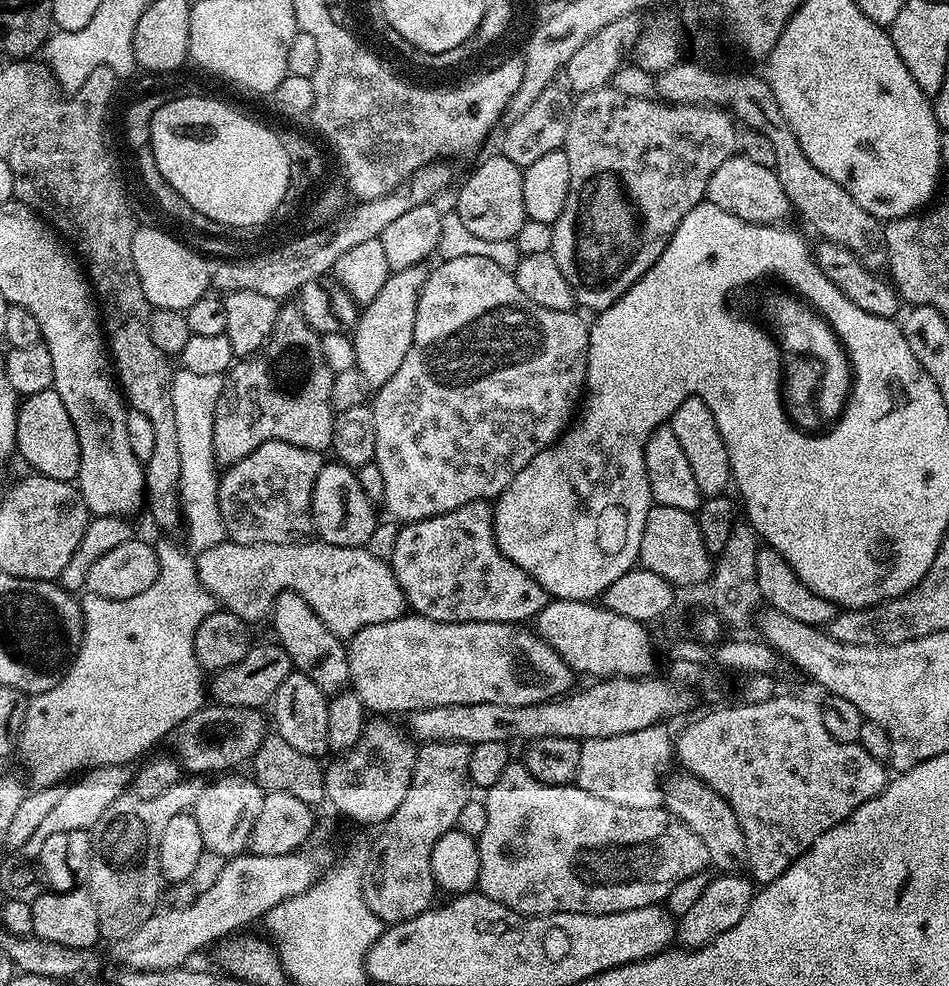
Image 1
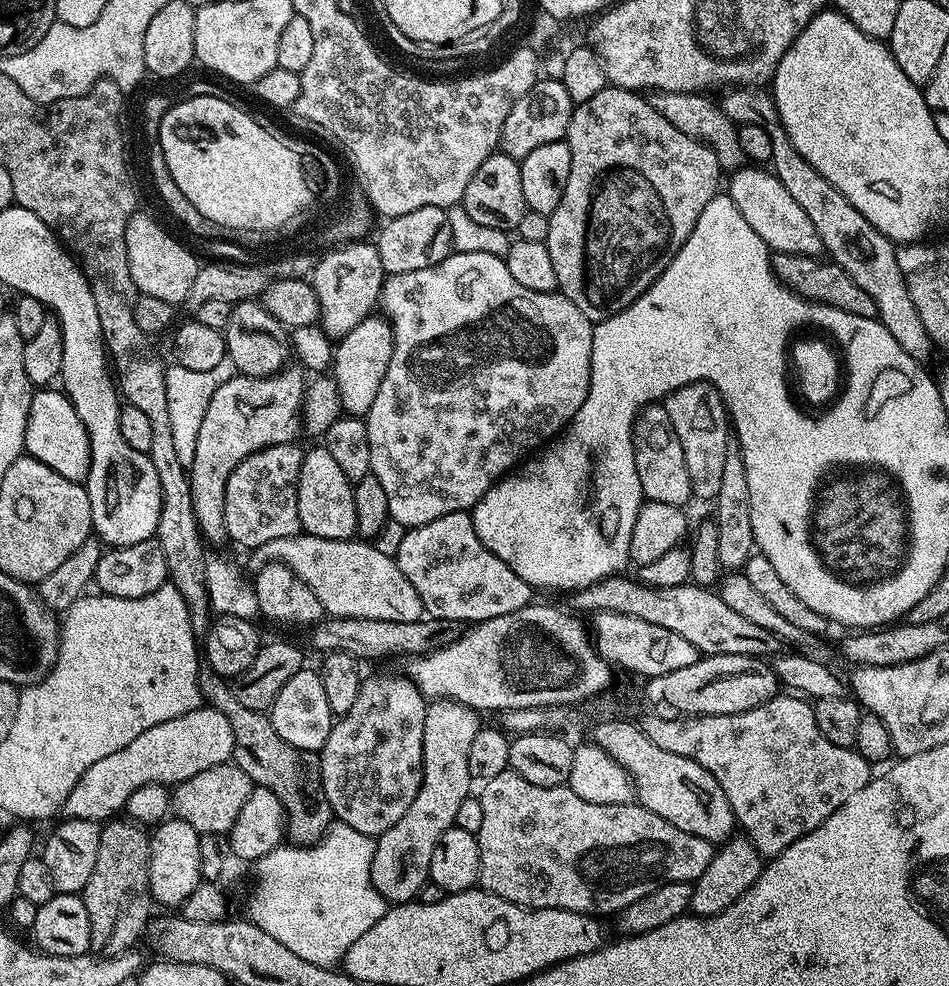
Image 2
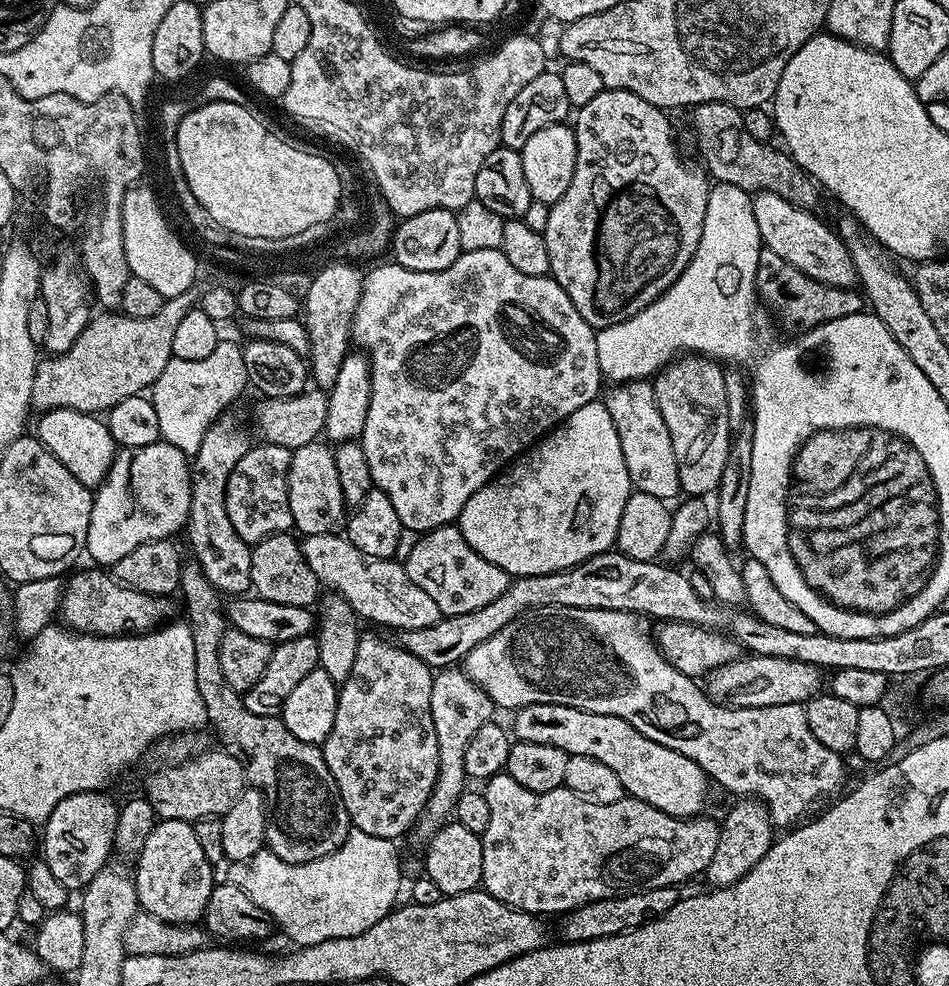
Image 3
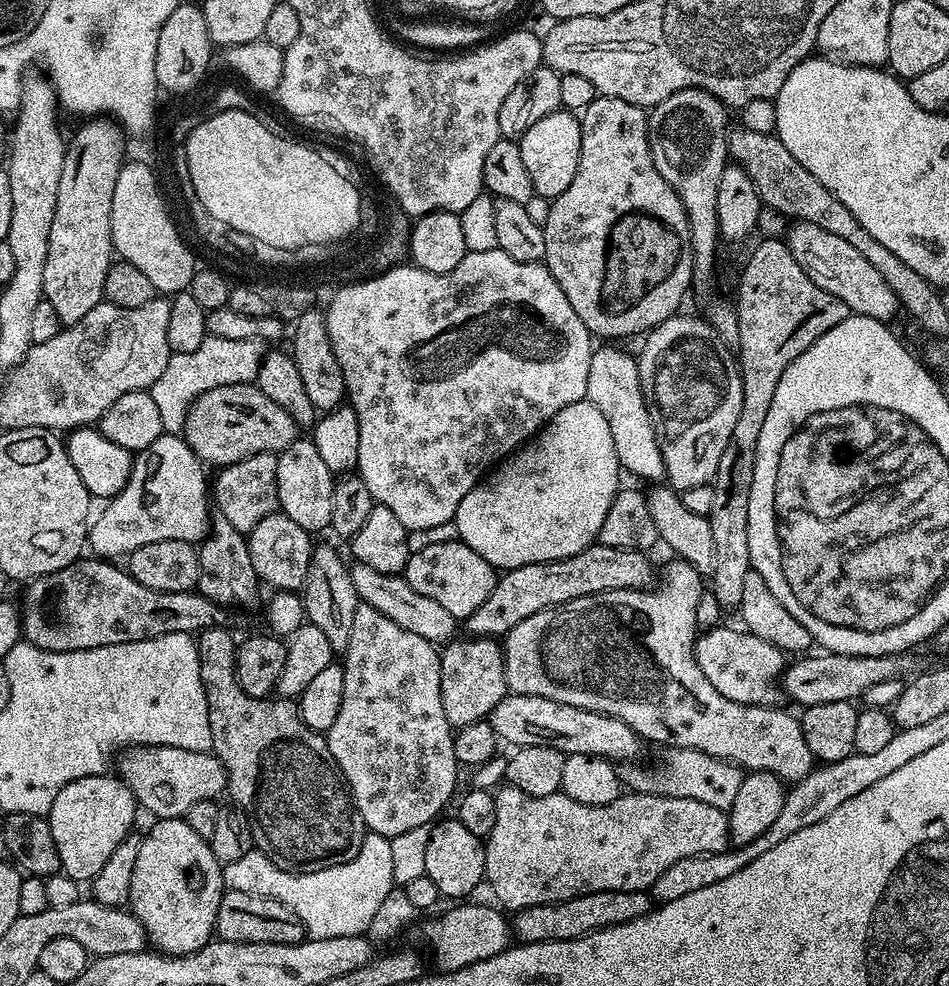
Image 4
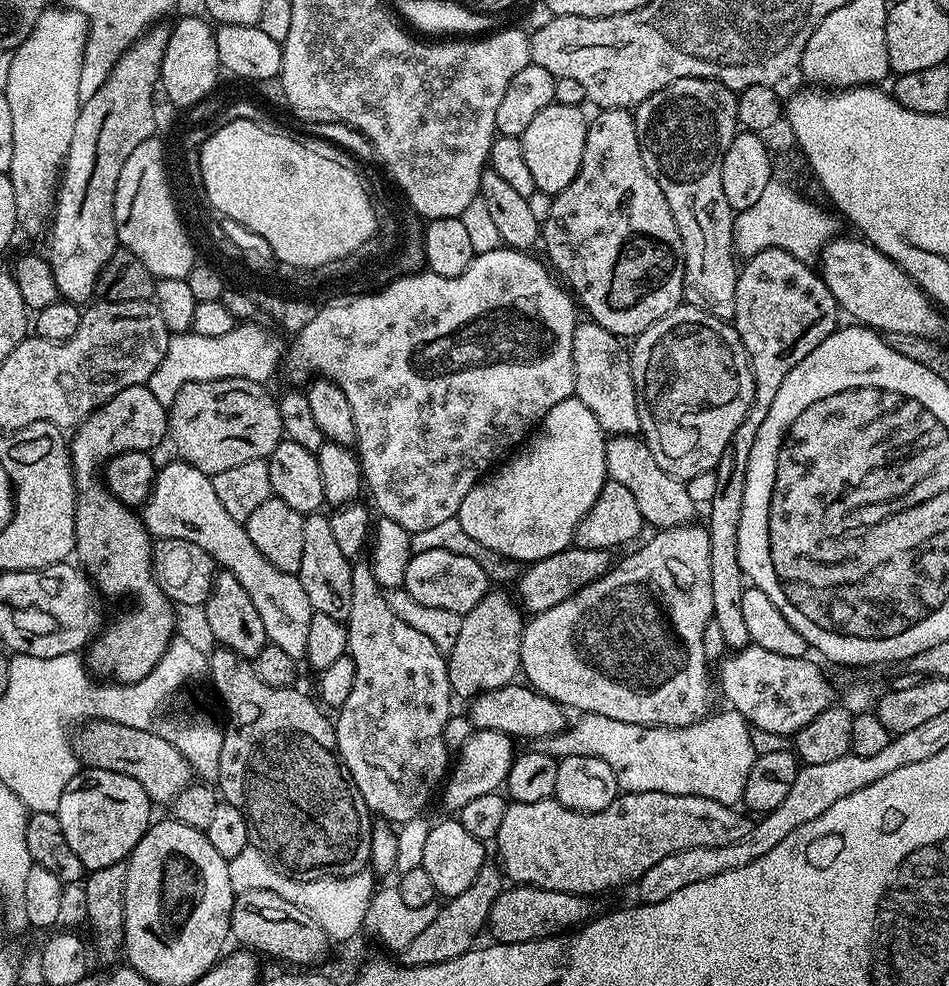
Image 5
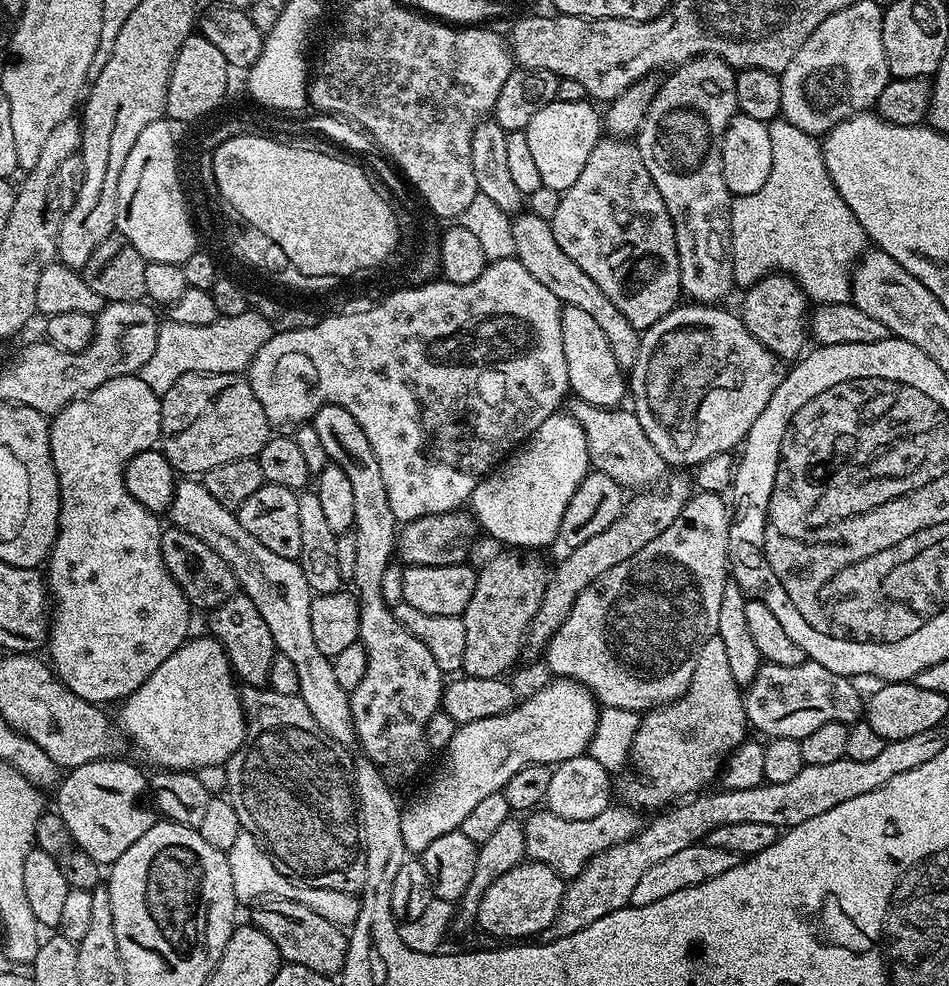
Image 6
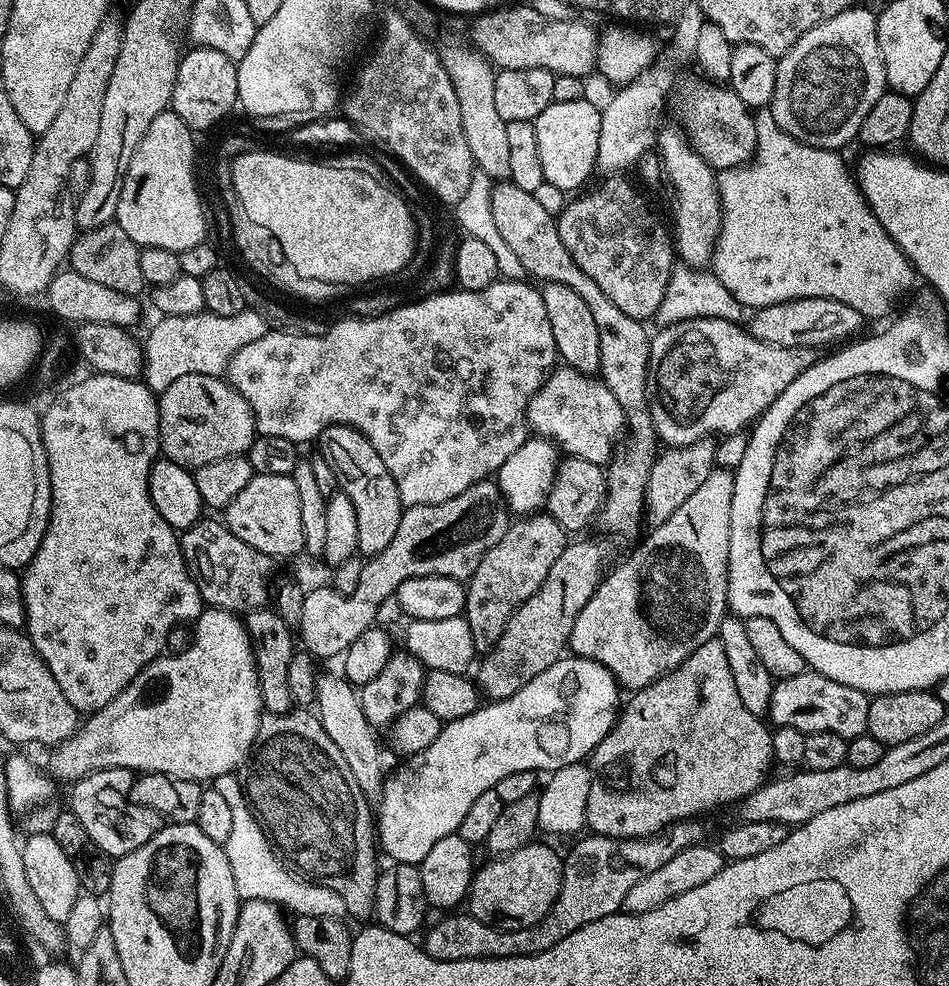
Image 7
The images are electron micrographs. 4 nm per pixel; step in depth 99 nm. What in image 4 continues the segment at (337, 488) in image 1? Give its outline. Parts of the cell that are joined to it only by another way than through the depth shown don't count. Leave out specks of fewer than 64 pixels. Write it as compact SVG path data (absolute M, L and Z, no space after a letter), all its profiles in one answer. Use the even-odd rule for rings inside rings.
M298 438L282 449L276 458L278 462L279 511L285 512L302 530L317 534L330 525L330 510L334 498L334 474L330 466L318 455L318 446L310 438Z

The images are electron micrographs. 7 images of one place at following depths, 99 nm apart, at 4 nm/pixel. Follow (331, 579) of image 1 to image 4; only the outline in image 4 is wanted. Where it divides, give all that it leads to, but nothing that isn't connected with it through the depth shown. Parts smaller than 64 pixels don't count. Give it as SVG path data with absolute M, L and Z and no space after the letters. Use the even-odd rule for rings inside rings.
M353 563L351 569L357 597L363 603L374 606L374 610L382 610L382 614L386 614L390 622L398 622L402 630L410 630L410 634L418 634L418 638L426 638L437 646L449 643L457 635L458 622L454 614L447 612L439 602L426 598L426 594L418 594L418 590L414 590L414 586L410 586L403 575L382 574L382 570L357 563Z

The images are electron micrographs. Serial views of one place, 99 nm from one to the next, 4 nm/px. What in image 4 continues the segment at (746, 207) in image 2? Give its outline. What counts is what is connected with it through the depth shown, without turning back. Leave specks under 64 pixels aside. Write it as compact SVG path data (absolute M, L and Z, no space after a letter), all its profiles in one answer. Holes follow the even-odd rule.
M796 222L787 229L786 243L790 254L794 254L794 262L798 262L798 266L810 274L814 286L822 286L822 290L834 294L834 298L842 298L849 313L885 322L892 322L895 318L900 303L894 290L886 284L882 274L878 274L878 270L874 270L874 266L870 266L870 262L866 262L866 258L862 258L854 246L850 246L850 242L810 222Z

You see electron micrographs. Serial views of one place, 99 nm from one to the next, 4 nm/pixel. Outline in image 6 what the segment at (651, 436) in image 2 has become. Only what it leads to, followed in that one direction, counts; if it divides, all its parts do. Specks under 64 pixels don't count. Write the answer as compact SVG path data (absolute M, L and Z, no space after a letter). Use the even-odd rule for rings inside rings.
M563 305L560 313L562 351L566 353L566 374L571 395L599 408L613 409L623 405L626 400L626 376L614 359L614 350L610 350L605 332L599 328L598 322L594 322L594 317L579 306Z

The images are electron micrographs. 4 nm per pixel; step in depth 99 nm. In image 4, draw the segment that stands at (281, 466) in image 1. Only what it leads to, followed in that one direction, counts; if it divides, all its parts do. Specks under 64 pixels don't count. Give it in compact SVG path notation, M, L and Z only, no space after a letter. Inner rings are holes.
M263 452L250 458L242 458L242 462L225 464L214 476L210 492L214 497L214 508L219 515L234 526L234 530L245 534L252 532L262 518L266 518L280 507L278 502L278 462L277 453Z

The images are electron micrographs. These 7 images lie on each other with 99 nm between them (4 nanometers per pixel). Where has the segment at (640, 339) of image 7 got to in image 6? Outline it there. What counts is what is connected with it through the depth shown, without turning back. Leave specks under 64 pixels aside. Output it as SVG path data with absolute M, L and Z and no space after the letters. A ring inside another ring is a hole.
M524 210L513 219L512 229L515 259L520 260L522 266L526 266L526 270L530 270L530 274L534 274L534 278L538 278L538 282L542 282L542 286L546 286L546 290L550 290L550 294L560 300L561 305L579 306L586 310L586 314L593 316L594 322L598 322L599 328L605 332L620 369L631 370L638 358L641 333L634 326L630 326L630 322L626 322L618 306L614 306L614 302L610 302L610 298L606 298L606 294L598 290L597 284L578 267L578 262L572 261L562 251L562 246L558 246L554 238L551 223L538 218L538 214Z

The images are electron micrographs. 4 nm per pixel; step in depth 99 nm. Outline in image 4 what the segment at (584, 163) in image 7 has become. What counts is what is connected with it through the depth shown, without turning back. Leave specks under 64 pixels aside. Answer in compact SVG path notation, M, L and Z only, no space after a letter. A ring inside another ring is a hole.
M561 110L546 114L546 118L534 122L530 130L518 141L522 150L522 163L530 173L530 182L535 195L544 196L550 202L555 200L570 182L574 182L574 174L578 170L578 154L582 146L580 137L580 118L575 112Z

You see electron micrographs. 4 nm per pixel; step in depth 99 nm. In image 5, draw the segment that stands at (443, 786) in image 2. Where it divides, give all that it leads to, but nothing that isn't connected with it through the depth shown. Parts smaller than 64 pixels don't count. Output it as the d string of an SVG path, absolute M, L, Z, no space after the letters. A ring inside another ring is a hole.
M490 590L474 610L464 615L458 642L454 642L452 651L446 656L450 686L457 697L473 698L486 691L498 690L517 679L526 616L519 603L509 596Z

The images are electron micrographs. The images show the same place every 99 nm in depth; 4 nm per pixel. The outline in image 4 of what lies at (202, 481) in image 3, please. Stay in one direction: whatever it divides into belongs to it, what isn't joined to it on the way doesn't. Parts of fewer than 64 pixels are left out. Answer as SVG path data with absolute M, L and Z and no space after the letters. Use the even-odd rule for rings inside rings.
M219 514L213 515L207 536L199 541L200 577L196 588L216 604L231 606L233 609L248 608L262 591L260 579L256 577L254 562L250 562L250 550L245 533L234 530L230 522Z

